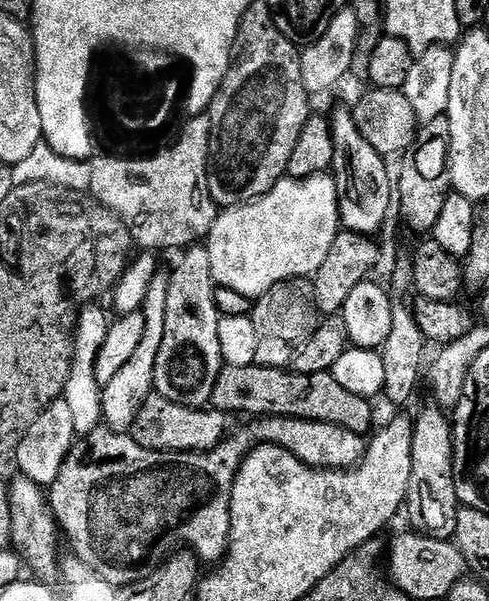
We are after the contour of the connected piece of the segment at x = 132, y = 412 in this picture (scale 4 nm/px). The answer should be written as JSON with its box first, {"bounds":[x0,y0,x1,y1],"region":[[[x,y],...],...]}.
{"bounds":[102,273,169,432],"region":[[[159,273],[154,276],[148,285],[148,297],[142,302],[142,315],[145,316],[144,338],[136,353],[124,364],[124,369],[108,381],[108,385],[102,388],[102,418],[105,426],[112,431],[129,432],[131,425],[136,421],[136,413],[140,413],[140,405],[154,391],[154,374],[156,373],[156,357],[160,353],[160,345],[164,341],[164,321],[168,313],[168,285],[169,274]]]}

